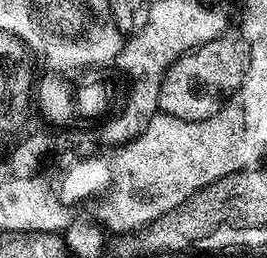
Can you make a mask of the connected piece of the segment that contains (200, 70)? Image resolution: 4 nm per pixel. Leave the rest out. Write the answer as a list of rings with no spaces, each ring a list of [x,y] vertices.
[[[225,35],[217,39],[220,44],[206,42],[172,63],[170,70],[162,78],[160,87],[159,111],[163,115],[186,119],[187,116],[196,116],[196,112],[212,114],[212,108],[216,108],[216,96],[220,96],[220,84],[228,84],[228,80],[232,80],[232,72],[228,72],[224,64],[228,64],[228,60],[240,60],[241,51]]]

